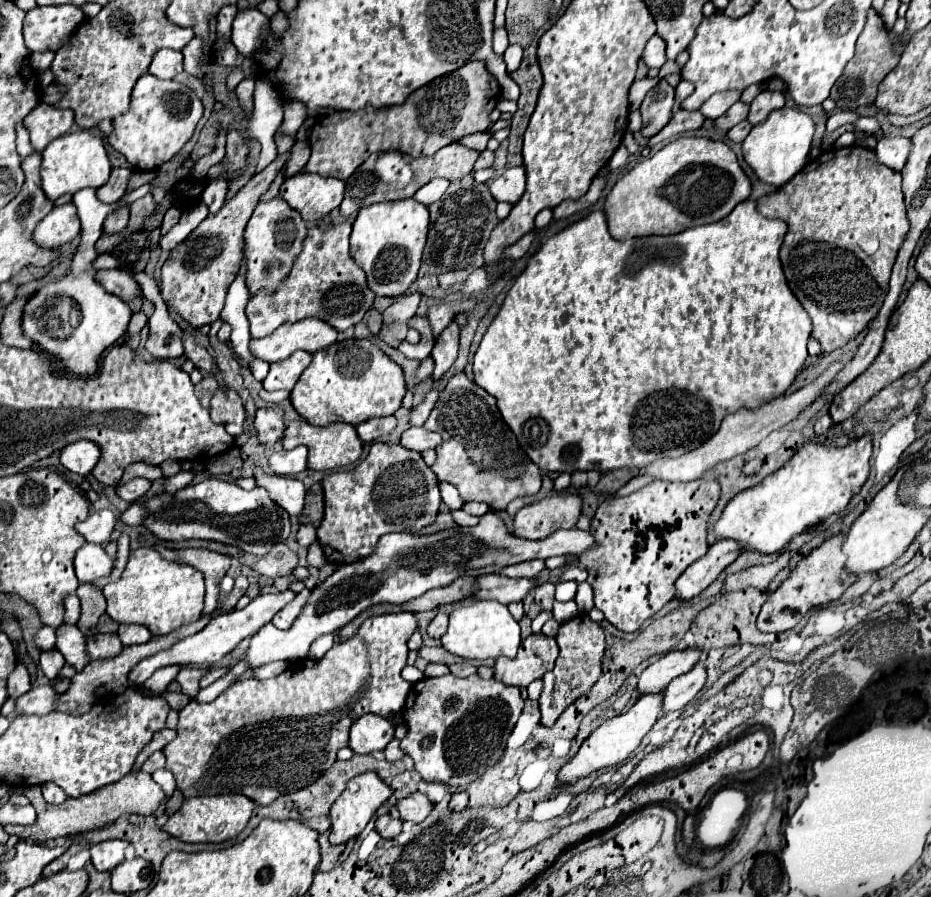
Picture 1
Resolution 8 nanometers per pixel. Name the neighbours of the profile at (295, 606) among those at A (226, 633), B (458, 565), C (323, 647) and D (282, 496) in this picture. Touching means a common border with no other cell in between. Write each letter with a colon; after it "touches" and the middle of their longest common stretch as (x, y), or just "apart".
A: touches (283, 607)
B: touches (295, 617)
C: apart
D: apart

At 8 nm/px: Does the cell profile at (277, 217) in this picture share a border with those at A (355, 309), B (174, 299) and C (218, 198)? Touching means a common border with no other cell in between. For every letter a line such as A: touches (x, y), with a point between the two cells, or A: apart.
A: touches (289, 271)
B: touches (251, 214)
C: apart

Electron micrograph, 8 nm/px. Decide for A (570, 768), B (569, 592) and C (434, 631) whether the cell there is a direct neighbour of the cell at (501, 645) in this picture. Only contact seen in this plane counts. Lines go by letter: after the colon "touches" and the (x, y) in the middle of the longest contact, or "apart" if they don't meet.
A: apart
B: apart
C: touches (446, 628)

